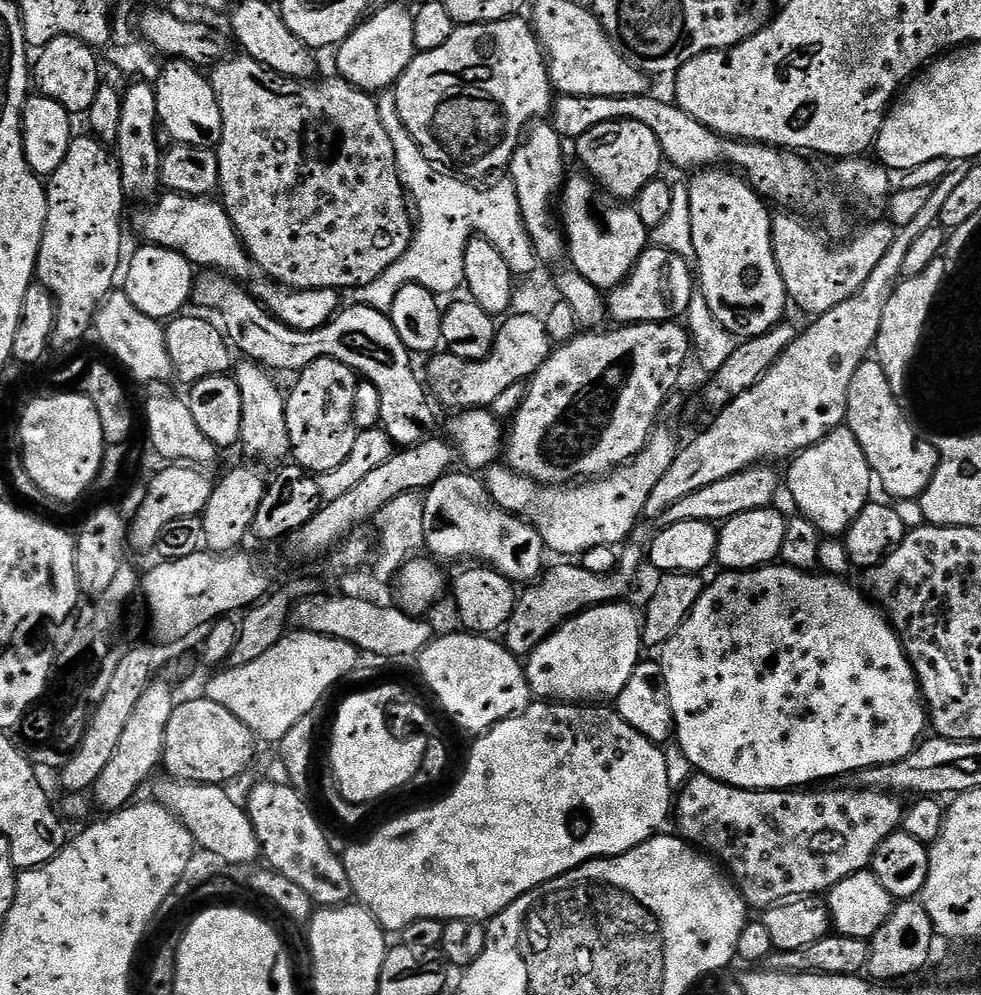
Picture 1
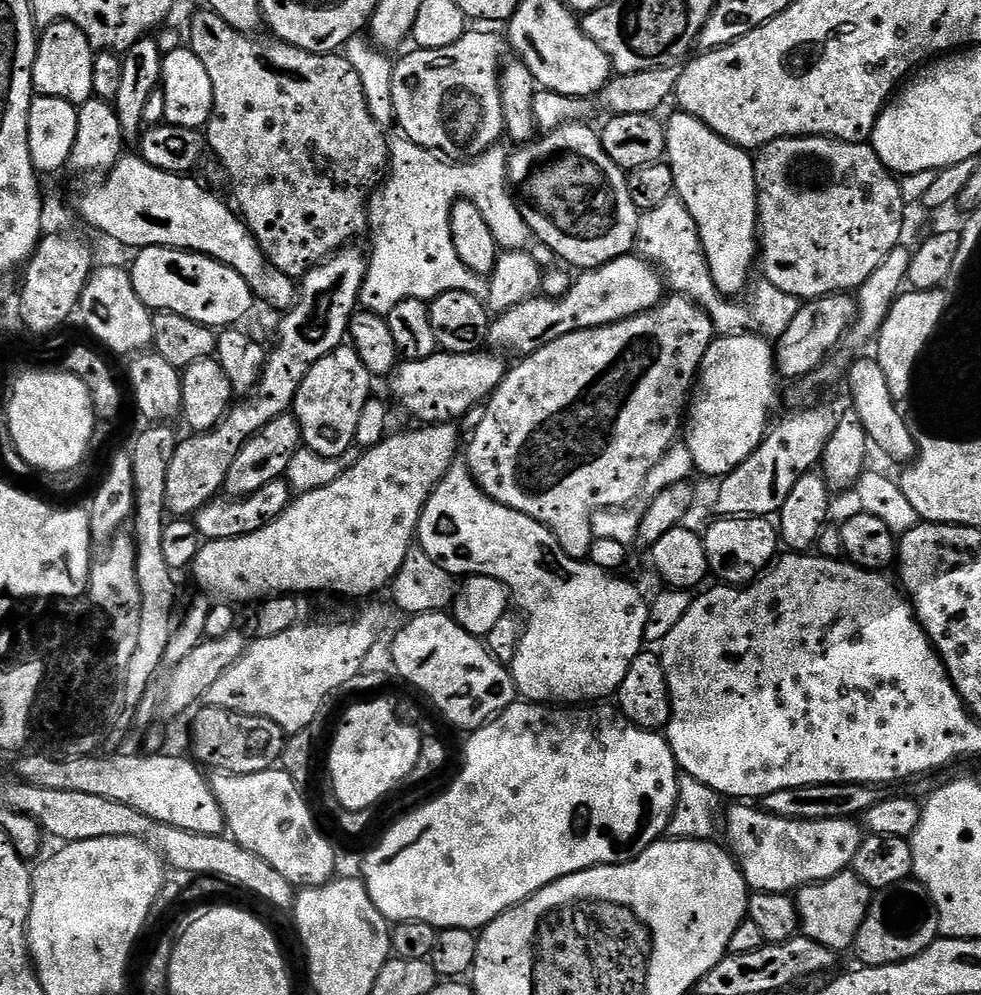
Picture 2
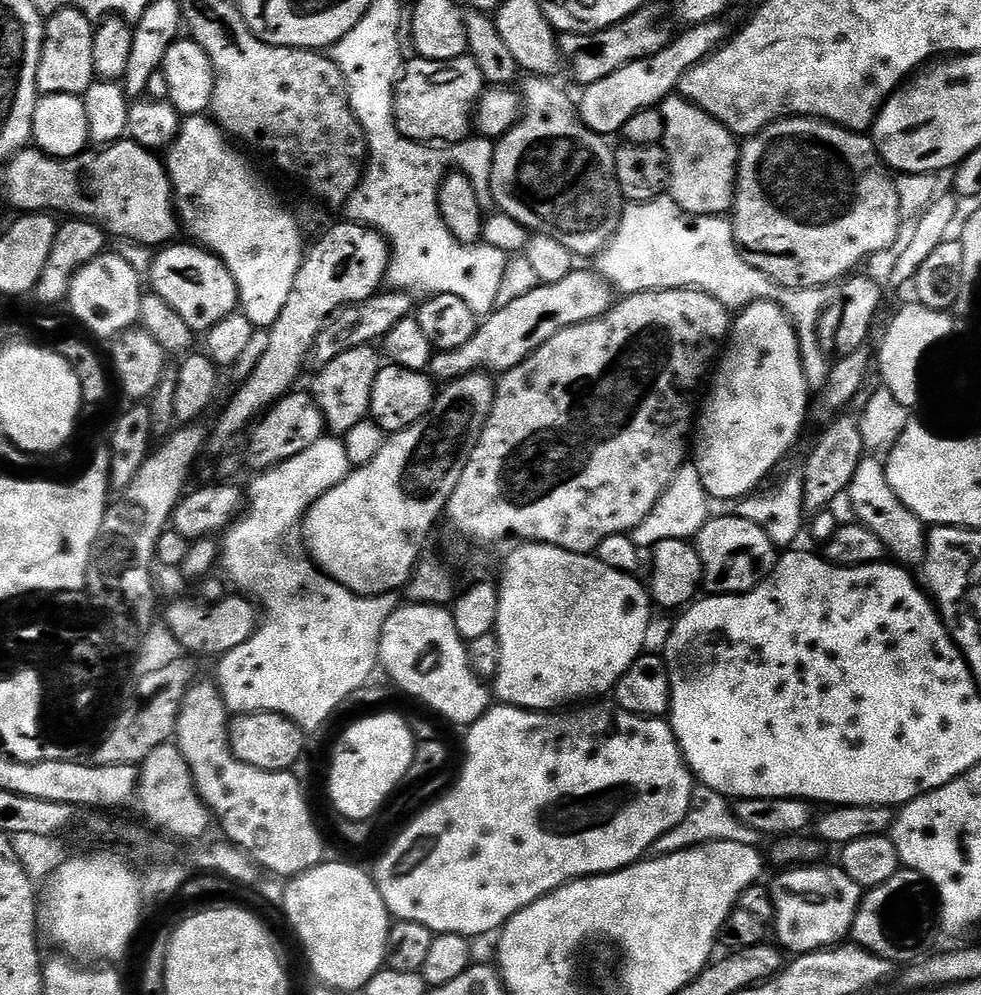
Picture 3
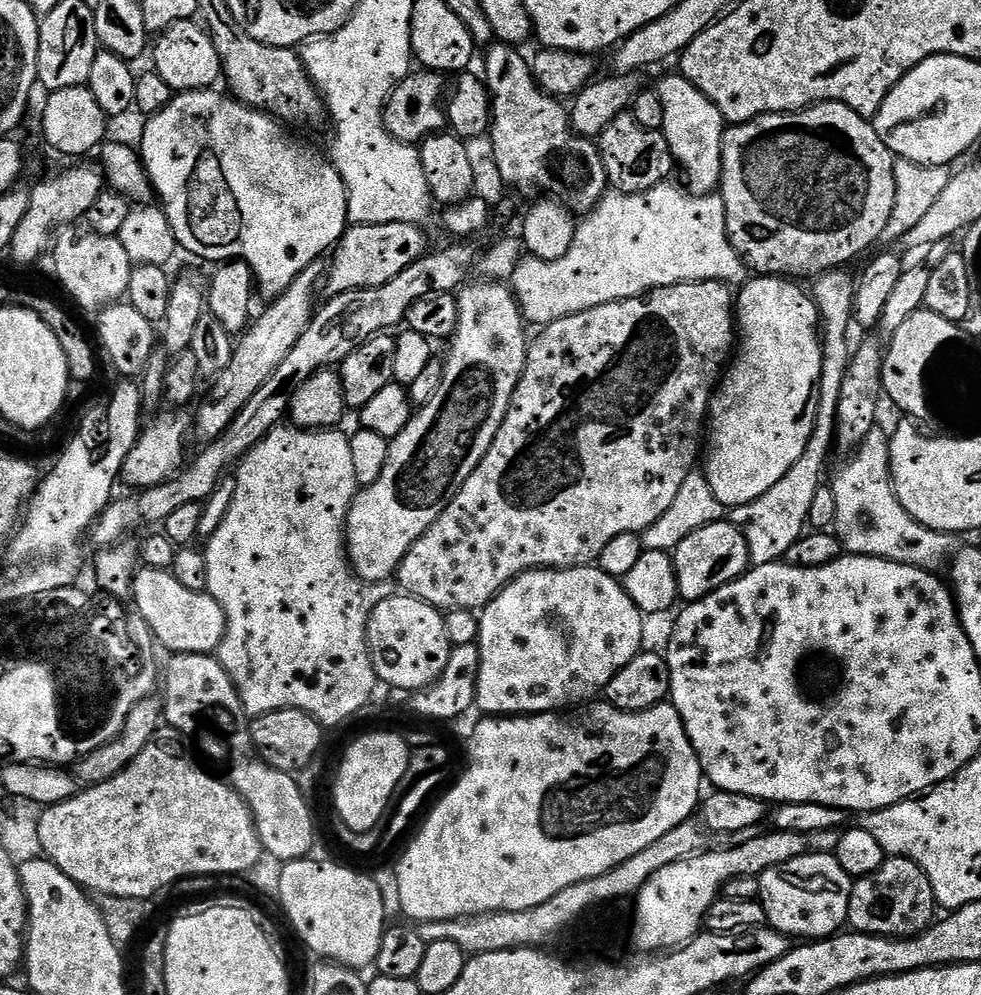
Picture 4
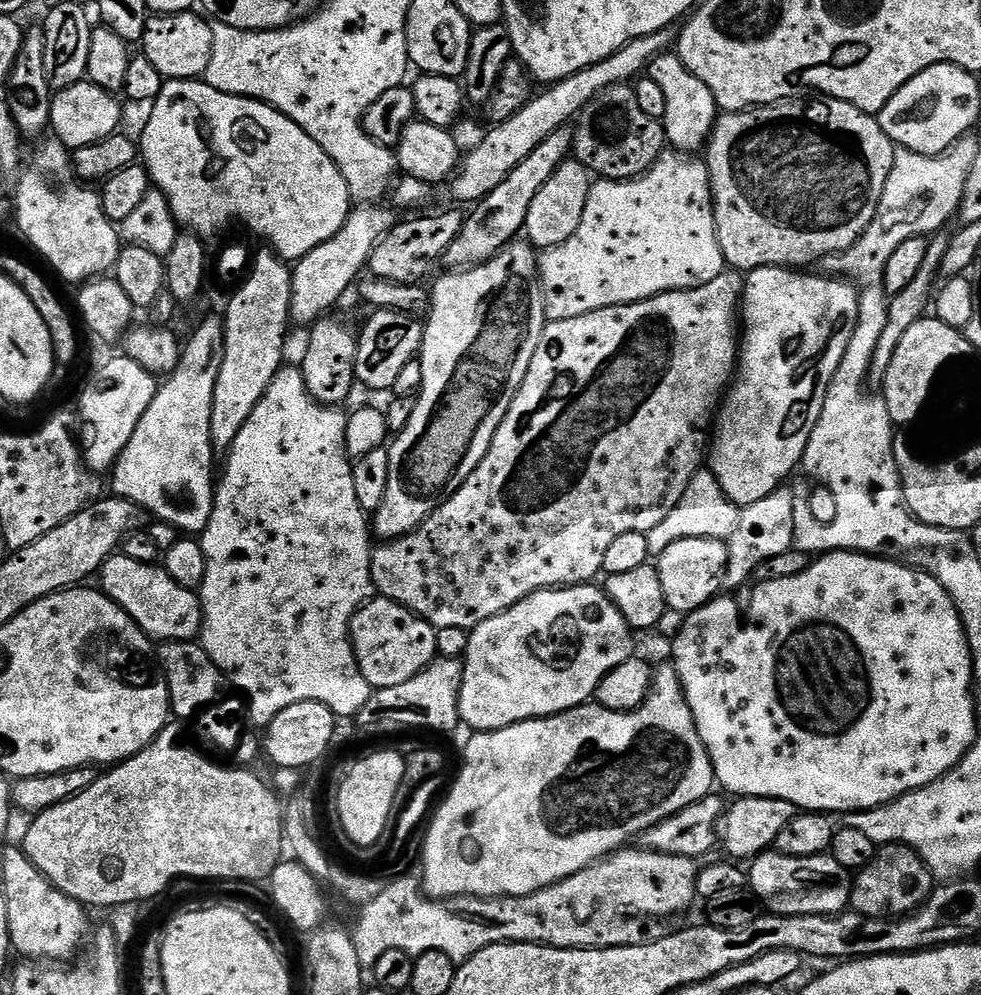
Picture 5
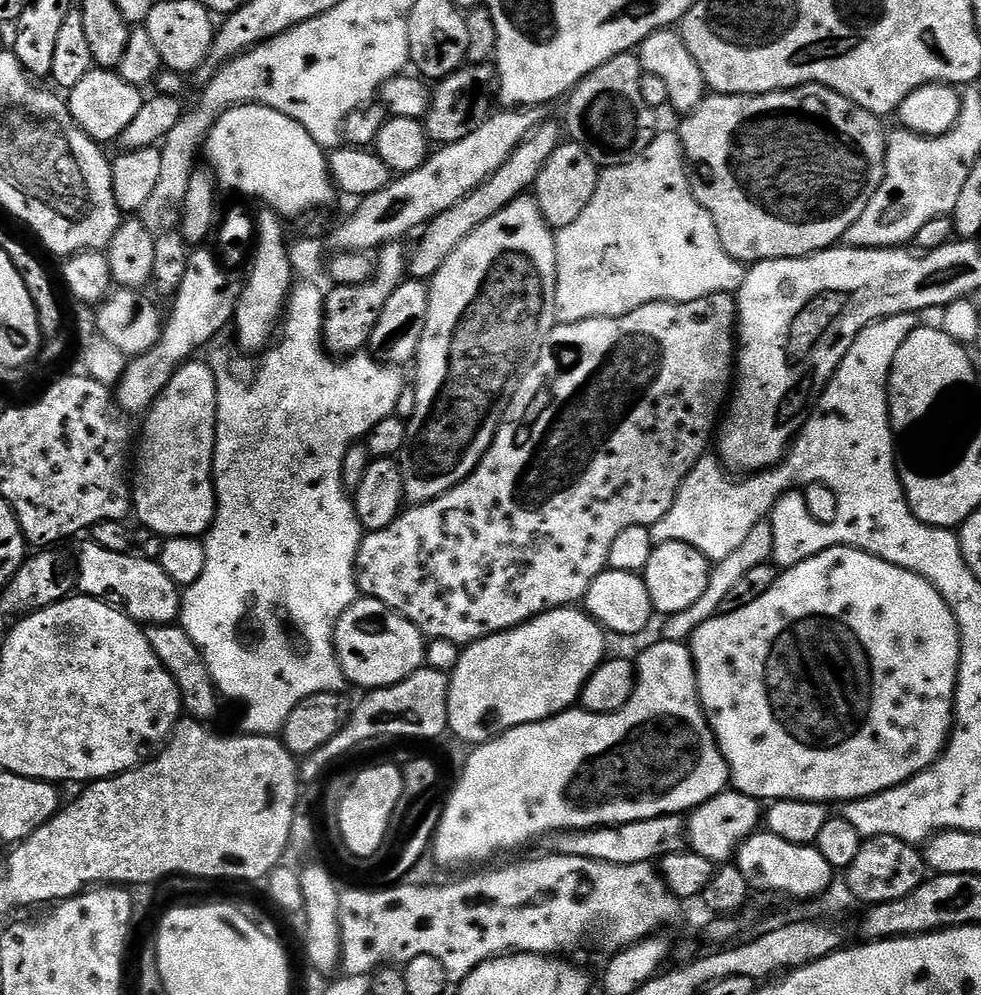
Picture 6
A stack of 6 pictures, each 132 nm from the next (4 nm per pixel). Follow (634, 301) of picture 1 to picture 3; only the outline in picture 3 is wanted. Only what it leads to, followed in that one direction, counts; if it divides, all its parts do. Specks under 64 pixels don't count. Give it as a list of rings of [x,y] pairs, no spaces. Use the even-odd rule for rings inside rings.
[[[574,270],[569,276],[562,278],[562,282],[537,283],[536,288],[530,290],[530,294],[514,298],[510,306],[497,308],[477,327],[474,338],[470,338],[466,346],[458,346],[458,350],[436,352],[430,365],[433,381],[451,382],[469,376],[477,370],[491,370],[493,373],[503,374],[521,364],[526,358],[530,358],[530,354],[534,354],[543,344],[550,342],[554,334],[575,324],[605,316],[614,303],[612,285],[595,270],[580,271]]]

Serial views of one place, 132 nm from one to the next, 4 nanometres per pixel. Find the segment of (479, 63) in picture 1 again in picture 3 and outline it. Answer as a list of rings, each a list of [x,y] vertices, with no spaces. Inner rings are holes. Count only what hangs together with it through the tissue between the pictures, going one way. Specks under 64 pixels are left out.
[[[471,55],[459,56],[453,60],[409,59],[406,67],[400,73],[399,80],[396,82],[394,93],[396,128],[408,140],[421,142],[436,142],[432,140],[459,142],[467,140],[474,128],[476,106],[485,91],[484,75],[482,70],[478,70],[476,61],[472,59]]]

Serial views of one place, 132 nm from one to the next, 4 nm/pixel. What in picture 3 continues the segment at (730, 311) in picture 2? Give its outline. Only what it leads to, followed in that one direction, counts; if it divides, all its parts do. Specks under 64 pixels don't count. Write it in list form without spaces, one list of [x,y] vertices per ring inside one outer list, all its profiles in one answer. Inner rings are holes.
[[[671,198],[645,204],[629,203],[615,236],[595,257],[594,268],[624,296],[665,288],[694,288],[698,292],[709,292],[729,310],[743,310],[755,300],[774,301],[783,306],[796,327],[809,391],[827,389],[832,364],[821,353],[824,346],[819,339],[819,323],[832,300],[831,289],[826,286],[788,288],[774,283],[762,270],[750,265],[741,252],[731,219],[683,212]]]

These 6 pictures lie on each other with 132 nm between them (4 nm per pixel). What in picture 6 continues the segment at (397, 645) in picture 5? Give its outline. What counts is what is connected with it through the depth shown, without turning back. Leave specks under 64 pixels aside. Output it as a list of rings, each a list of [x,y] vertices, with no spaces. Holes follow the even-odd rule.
[[[358,598],[342,614],[342,618],[336,624],[336,657],[340,663],[340,669],[344,672],[345,681],[349,685],[357,684],[360,690],[374,688],[388,688],[391,684],[402,682],[410,674],[414,674],[420,668],[425,667],[424,649],[426,637],[410,621],[400,616],[393,608],[388,608],[382,602]]]

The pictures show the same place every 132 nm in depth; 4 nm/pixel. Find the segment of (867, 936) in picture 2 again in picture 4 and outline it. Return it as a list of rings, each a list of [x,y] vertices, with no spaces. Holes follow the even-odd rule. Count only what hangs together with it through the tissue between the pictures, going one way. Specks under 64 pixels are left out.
[[[888,856],[882,866],[874,870],[874,874],[861,876],[853,883],[847,927],[851,931],[865,932],[871,936],[905,940],[922,934],[937,916],[938,905],[930,878],[910,858]]]

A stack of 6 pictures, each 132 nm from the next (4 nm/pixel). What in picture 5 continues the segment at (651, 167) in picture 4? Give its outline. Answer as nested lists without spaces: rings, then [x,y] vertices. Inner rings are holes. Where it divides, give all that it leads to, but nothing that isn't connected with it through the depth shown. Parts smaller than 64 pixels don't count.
[[[631,83],[606,86],[606,90],[602,90],[594,98],[590,98],[590,102],[574,120],[575,159],[579,160],[589,173],[605,180],[630,180],[643,176],[660,159],[665,148],[666,137],[663,123],[648,117],[643,110],[638,110],[636,89]]]

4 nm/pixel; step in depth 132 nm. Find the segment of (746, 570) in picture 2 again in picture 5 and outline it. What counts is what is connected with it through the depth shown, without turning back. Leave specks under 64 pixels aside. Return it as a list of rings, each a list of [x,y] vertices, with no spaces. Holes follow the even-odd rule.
[[[682,538],[666,546],[666,550],[662,550],[654,564],[662,582],[665,609],[687,614],[717,599],[718,593],[723,589],[723,578],[727,574],[727,558],[727,543],[714,538]]]

